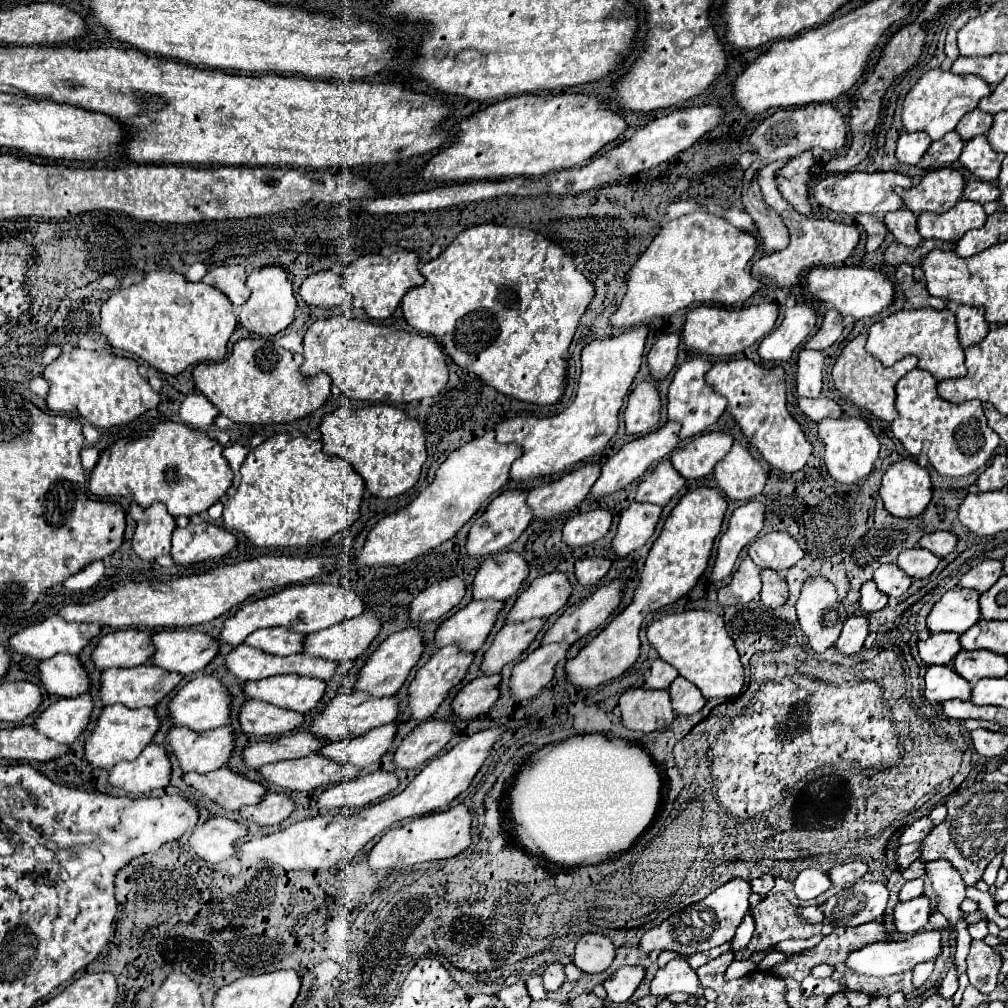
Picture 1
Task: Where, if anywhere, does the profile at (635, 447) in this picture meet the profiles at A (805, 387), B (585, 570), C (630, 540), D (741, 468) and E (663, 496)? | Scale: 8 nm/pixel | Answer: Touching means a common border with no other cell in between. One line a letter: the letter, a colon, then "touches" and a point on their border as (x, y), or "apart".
A: apart
B: apart
C: apart
D: apart
E: touches (653, 465)

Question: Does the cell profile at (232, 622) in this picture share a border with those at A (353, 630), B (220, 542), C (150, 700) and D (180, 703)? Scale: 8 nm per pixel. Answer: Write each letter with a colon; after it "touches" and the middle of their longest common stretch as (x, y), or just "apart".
A: touches (334, 624)
B: apart
C: apart
D: apart

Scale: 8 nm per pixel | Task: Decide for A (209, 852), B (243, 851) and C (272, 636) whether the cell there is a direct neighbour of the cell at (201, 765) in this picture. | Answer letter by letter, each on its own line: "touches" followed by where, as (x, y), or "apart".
A: apart
B: apart
C: apart

